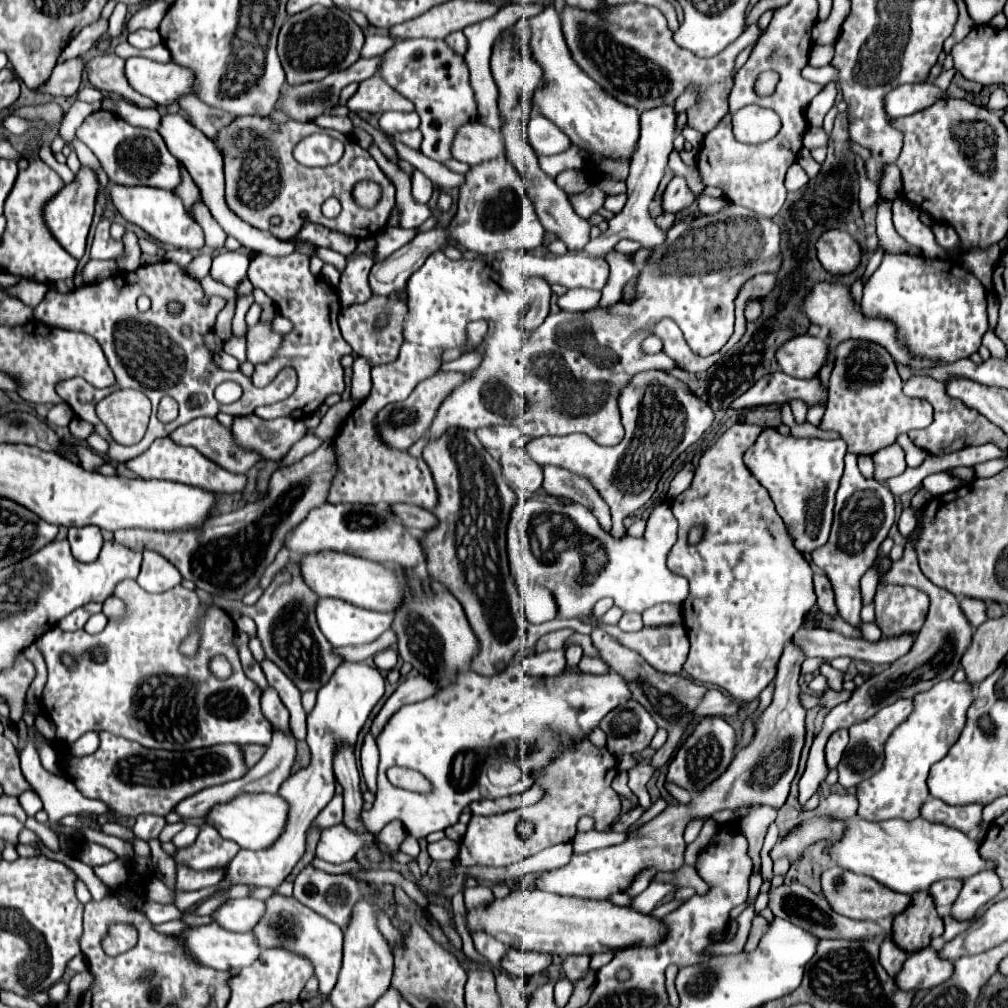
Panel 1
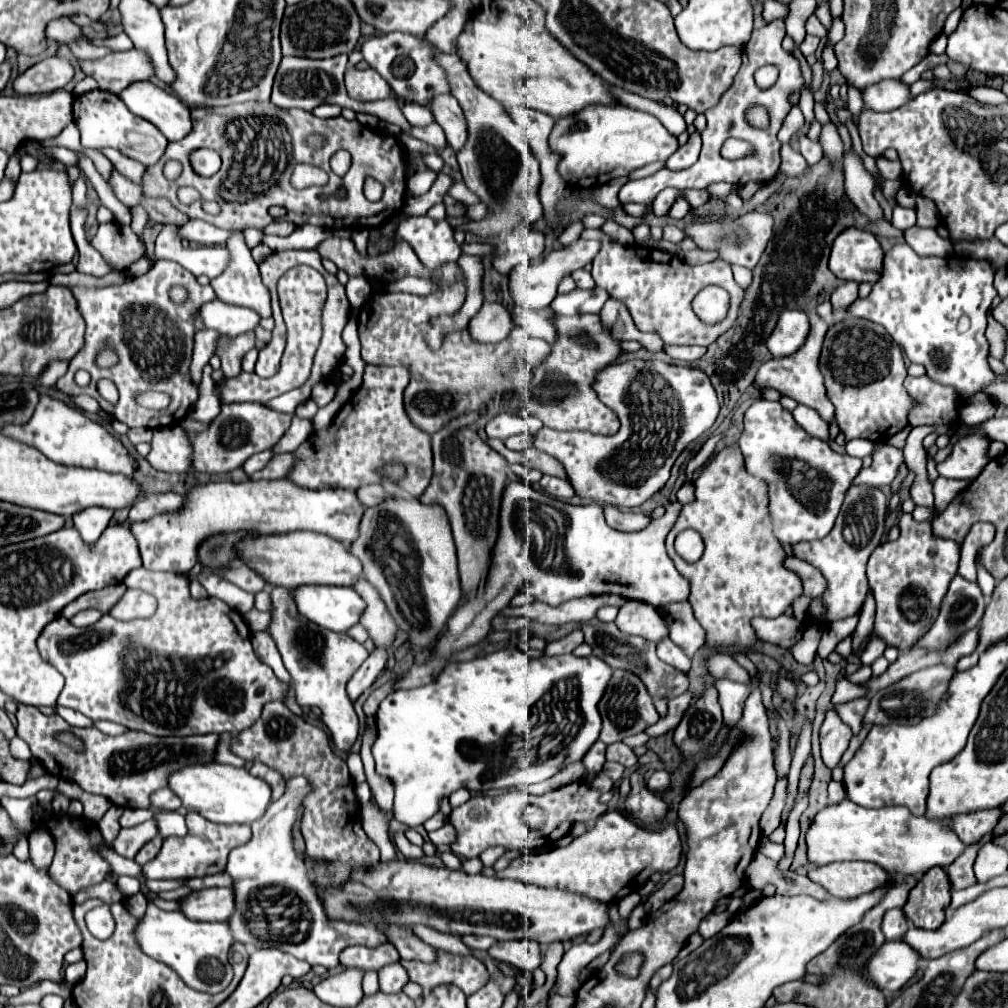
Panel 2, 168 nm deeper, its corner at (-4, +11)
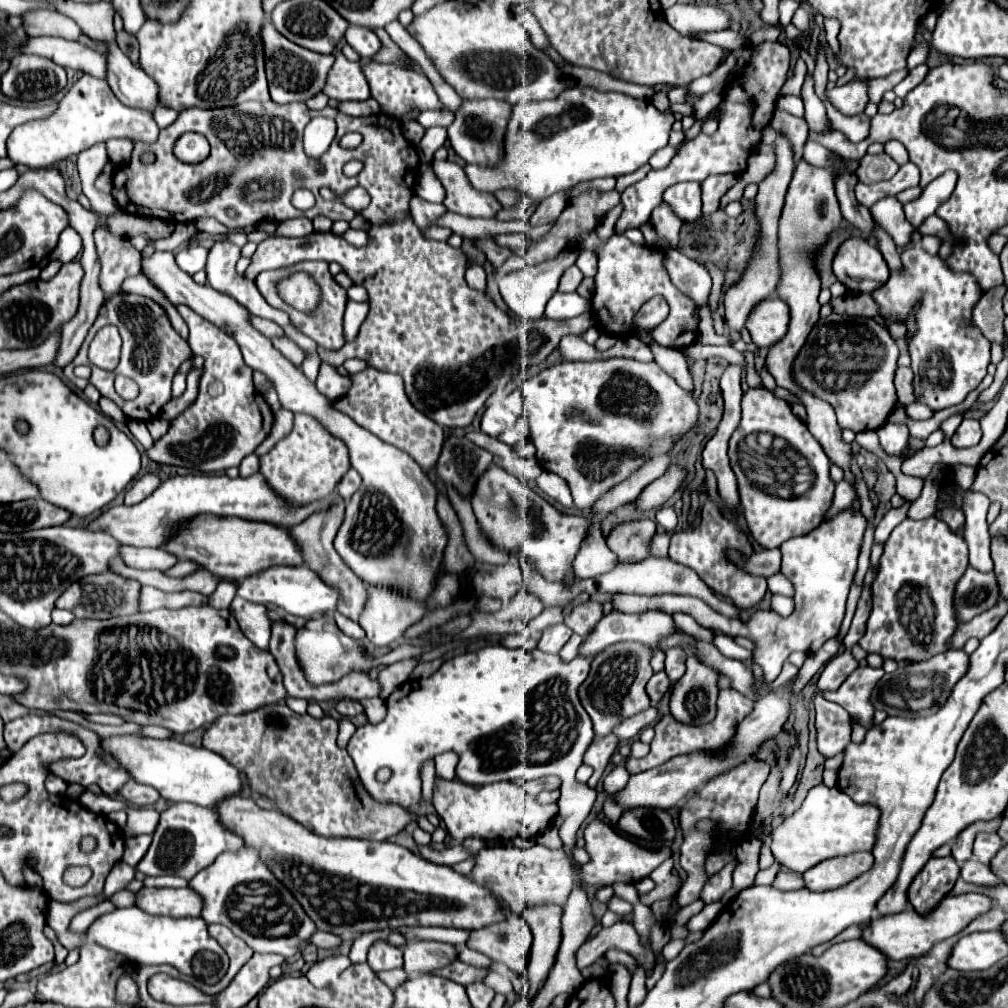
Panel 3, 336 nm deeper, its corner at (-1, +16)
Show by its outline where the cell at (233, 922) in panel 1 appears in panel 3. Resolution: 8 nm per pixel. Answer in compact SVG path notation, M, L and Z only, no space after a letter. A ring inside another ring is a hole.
M142 888L138 892L138 906L150 914L162 914L172 918L200 916L204 898L188 888Z

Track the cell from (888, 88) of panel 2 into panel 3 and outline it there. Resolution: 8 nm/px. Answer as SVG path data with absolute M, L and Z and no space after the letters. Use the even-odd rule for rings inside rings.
M852 80L846 86L834 86L832 90L828 90L828 98L840 112L844 112L848 116L862 114L870 100L868 98L868 82Z

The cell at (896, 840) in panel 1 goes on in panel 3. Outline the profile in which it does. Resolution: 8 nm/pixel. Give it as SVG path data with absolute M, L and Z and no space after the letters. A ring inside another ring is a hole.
M824 784L812 788L802 804L792 816L788 816L772 832L772 854L774 858L792 872L806 872L822 860L854 854L872 852L876 844L876 828L880 822L880 810L874 804L856 804L848 794L838 788L828 788Z

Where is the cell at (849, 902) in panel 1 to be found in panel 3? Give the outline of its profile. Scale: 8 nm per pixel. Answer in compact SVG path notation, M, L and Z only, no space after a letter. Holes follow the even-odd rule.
M870 852L836 856L834 860L824 860L824 862L816 864L802 876L806 880L806 888L812 888L814 892L824 892L824 890L840 888L840 886L856 880L856 876L860 876L860 874L868 872L868 868L872 868L872 860L874 860L874 856Z

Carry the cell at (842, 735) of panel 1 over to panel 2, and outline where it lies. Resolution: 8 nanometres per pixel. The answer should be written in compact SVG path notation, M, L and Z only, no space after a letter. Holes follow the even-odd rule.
M829 709L825 713L825 721L821 725L821 757L829 769L837 767L851 737L853 737L851 727L847 727L839 719L839 715L833 709Z

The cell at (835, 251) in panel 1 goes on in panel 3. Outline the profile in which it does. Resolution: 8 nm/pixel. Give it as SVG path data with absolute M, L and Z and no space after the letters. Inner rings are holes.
M858 236L844 240L834 256L832 270L848 290L866 294L882 286L890 276L880 250L866 238Z

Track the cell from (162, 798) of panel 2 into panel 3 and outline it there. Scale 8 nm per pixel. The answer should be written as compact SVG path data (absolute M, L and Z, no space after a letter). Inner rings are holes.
M130 780L130 782L120 790L120 794L122 794L128 802L132 802L134 806L152 806L154 802L160 800L160 794L156 792L156 788L144 786L144 784L136 782L136 780Z

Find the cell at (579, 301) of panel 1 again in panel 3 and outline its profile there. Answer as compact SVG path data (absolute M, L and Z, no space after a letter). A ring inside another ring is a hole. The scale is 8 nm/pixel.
M556 292L548 304L546 304L546 318L554 318L554 320L566 320L566 318L574 318L578 314L582 314L586 310L586 300L576 294L576 292Z

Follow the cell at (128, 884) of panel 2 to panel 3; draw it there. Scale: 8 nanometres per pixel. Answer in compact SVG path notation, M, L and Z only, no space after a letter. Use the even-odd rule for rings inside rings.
M172 804L168 810L160 814L160 824L154 832L154 840L146 852L146 856L134 868L136 872L144 872L146 876L162 876L174 874L186 880L194 878L200 870L214 864L218 854L226 850L242 848L244 840L236 832L224 828L220 824L220 816L212 808L200 808L198 804Z

